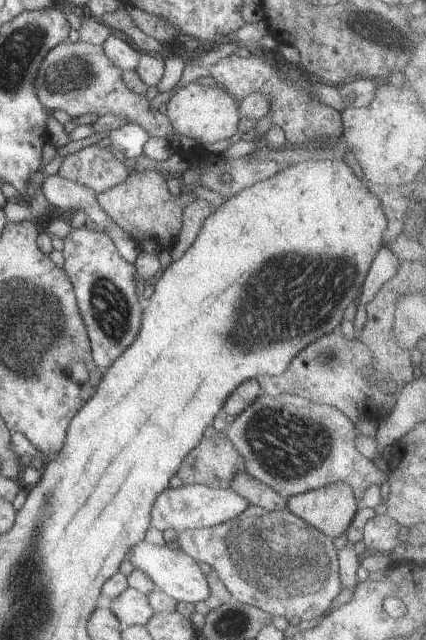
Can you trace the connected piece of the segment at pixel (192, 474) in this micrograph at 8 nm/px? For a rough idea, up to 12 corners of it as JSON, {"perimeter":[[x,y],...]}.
{"perimeter":[[208,426],[184,457],[184,484],[228,488],[245,459]]}

